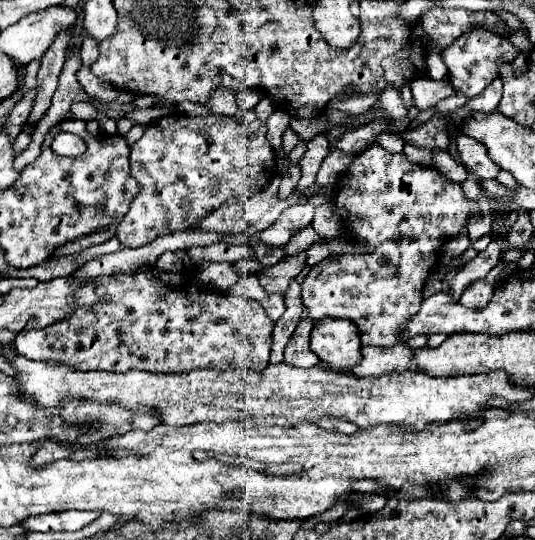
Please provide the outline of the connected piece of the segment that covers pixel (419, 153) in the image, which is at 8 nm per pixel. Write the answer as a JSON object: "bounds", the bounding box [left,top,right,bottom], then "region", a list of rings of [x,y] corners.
{"bounds":[403,142,433,166],"region":[[[407,142],[403,152],[405,152],[407,160],[411,160],[413,164],[429,164],[429,166],[433,166],[433,160],[431,160],[431,152],[429,152],[429,150],[425,150],[425,148],[419,148],[419,146],[415,146],[415,144]]]}

